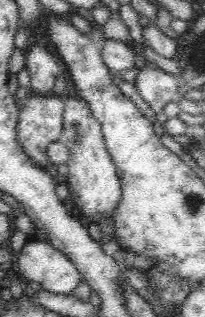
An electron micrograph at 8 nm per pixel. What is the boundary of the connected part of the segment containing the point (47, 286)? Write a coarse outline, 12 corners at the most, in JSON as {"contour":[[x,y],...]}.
{"contour":[[28,238],[20,278],[72,295],[83,280],[72,261],[44,240]]}

